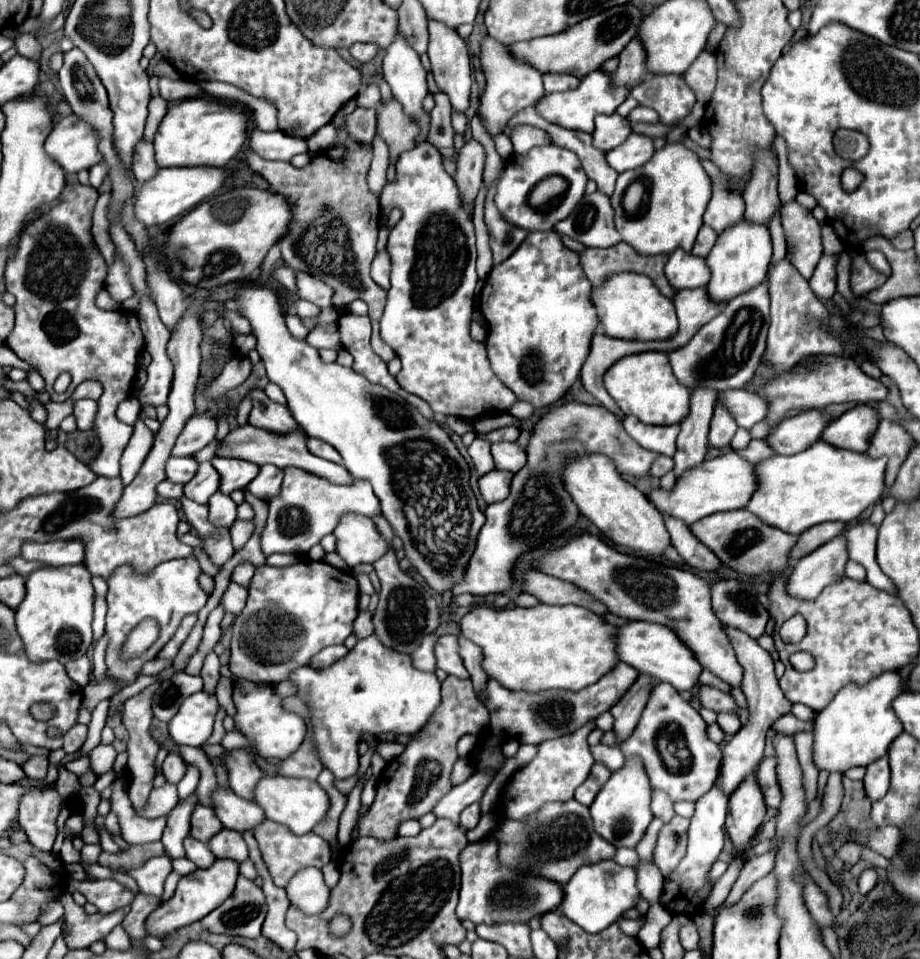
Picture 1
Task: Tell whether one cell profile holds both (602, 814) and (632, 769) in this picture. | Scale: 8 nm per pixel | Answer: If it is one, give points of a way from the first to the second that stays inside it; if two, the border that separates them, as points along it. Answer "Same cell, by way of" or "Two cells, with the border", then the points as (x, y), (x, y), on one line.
Same cell, by way of (612, 809)

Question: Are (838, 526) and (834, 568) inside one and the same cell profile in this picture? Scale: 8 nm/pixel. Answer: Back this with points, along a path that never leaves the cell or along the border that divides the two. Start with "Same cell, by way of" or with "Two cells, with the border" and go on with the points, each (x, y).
Two cells, with the border (794, 562), (813, 553), (819, 546), (831, 541), (831, 538), (843, 535)

